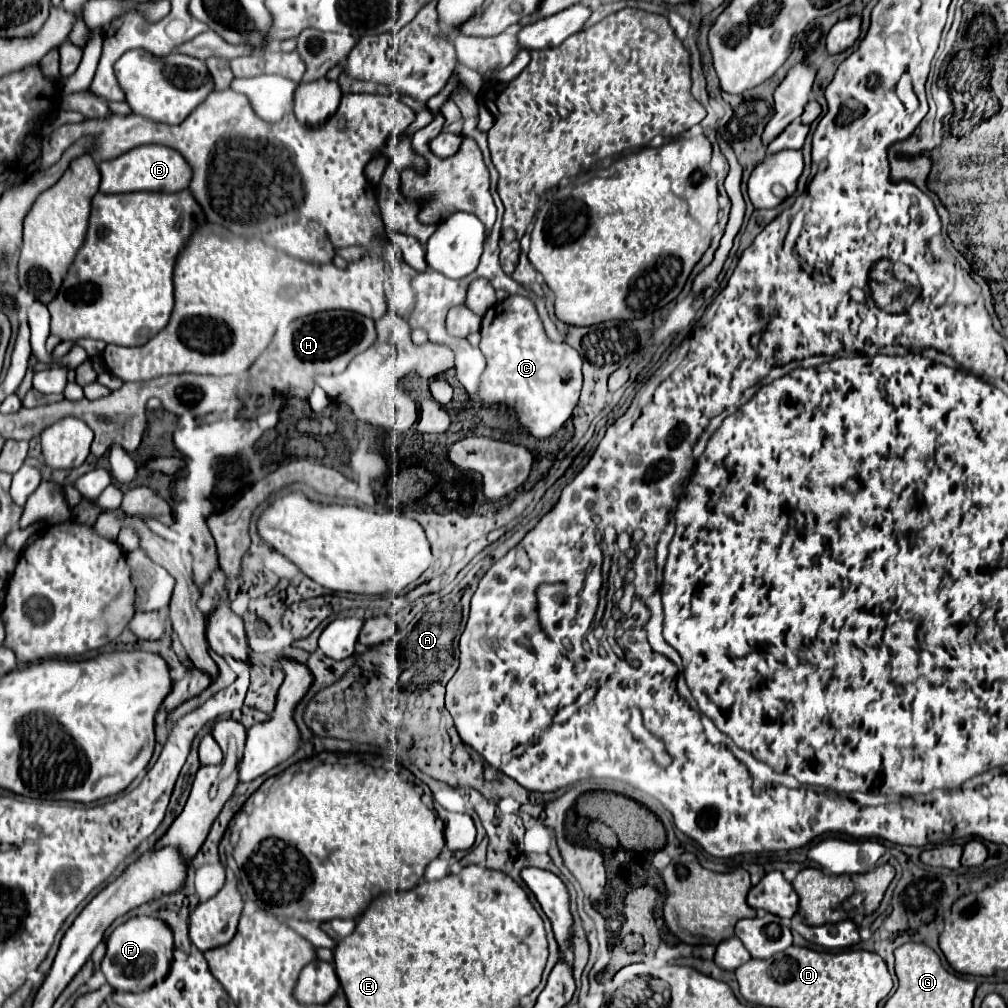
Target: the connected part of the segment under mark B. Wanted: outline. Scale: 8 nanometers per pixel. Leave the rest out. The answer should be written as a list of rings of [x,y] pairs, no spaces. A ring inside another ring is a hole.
[[[142,145],[136,147],[116,159],[100,163],[100,191],[102,193],[130,193],[130,191],[164,191],[164,193],[178,193],[188,187],[192,169],[186,159],[162,145]]]

